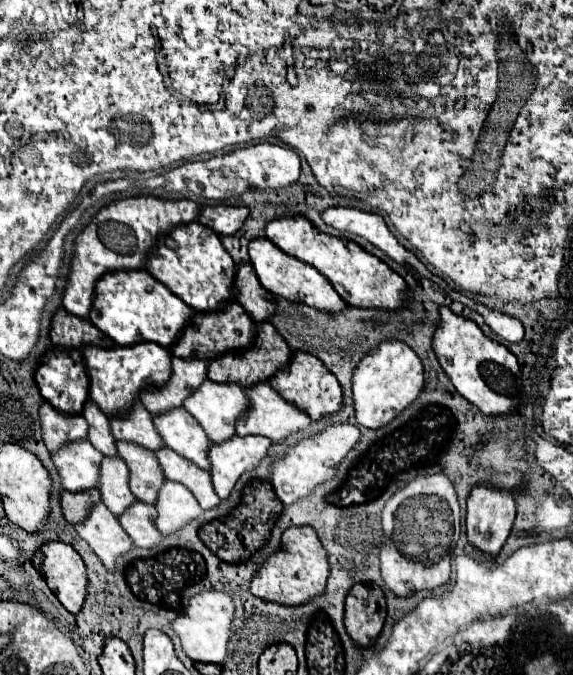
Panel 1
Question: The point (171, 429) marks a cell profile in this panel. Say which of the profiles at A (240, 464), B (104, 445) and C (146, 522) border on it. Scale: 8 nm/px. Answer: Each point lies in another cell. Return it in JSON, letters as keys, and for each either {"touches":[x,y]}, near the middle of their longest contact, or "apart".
{"A":{"touches":[208,458]},"B":"apart","C":"apart"}

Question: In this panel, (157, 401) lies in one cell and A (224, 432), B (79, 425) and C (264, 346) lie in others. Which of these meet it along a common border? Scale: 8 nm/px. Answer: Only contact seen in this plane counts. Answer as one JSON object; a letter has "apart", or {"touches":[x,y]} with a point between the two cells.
{"A":{"touches":[192,391]},"B":"apart","C":{"touches":[207,370]}}

